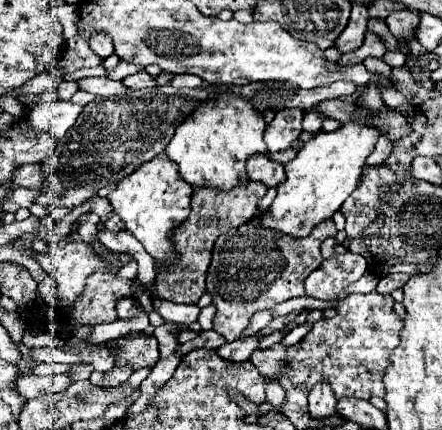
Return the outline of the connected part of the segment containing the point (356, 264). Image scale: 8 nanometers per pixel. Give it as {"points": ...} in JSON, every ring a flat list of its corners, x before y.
{"points":[[347,251,345,255,333,255,325,259,319,271,313,271,305,281,305,293,321,301,333,301,339,293,355,283,367,271,367,261,363,255]]}

